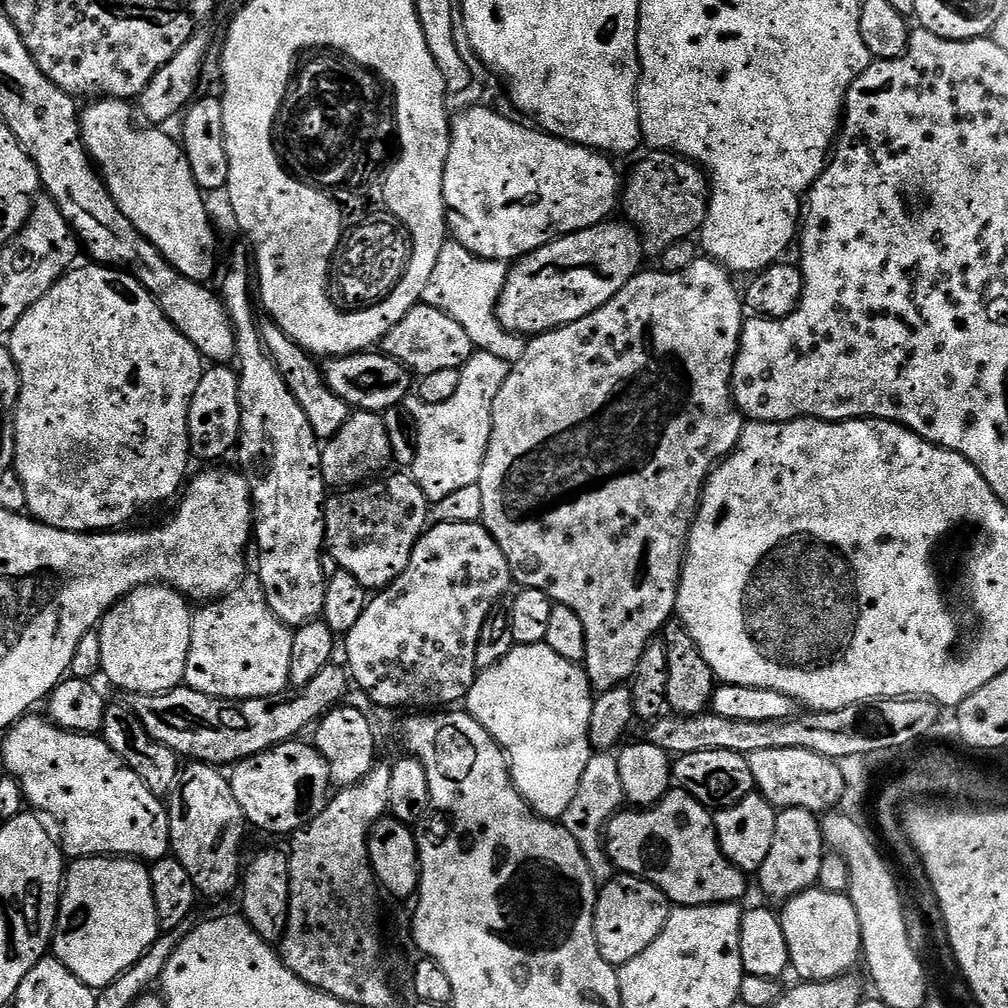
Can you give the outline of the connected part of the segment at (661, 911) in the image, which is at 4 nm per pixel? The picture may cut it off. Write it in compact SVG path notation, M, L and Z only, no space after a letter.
M620 874L599 889L594 910L594 938L598 942L598 950L606 962L619 966L630 962L630 958L638 958L658 934L662 934L662 926L666 926L670 901L662 890L654 887L649 880L638 876Z

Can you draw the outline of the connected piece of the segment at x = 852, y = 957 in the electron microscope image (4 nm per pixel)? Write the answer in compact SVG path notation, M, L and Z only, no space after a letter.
M808 888L802 894L783 901L778 915L782 922L782 934L786 934L786 946L790 950L790 968L800 975L804 982L819 982L822 980L837 980L839 976L849 975L855 964L862 960L862 934L858 926L858 910L854 910L851 896L842 892L828 892L825 888Z

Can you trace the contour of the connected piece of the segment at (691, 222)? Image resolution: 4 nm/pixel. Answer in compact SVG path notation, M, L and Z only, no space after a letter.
M652 150L647 153L645 160L636 164L632 177L627 177L622 188L622 212L626 215L627 223L631 224L642 237L642 248L645 253L659 254L669 248L674 242L695 237L704 226L704 219L708 213L708 194L710 185L703 168L693 164L690 160L676 155L674 152Z

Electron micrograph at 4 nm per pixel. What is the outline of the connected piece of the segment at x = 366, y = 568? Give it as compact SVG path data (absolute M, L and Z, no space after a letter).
M411 475L388 476L373 479L363 486L353 486L337 491L327 497L324 506L324 538L327 555L333 556L342 571L348 571L367 590L389 588L410 566L414 546L419 542L430 524L430 501Z

